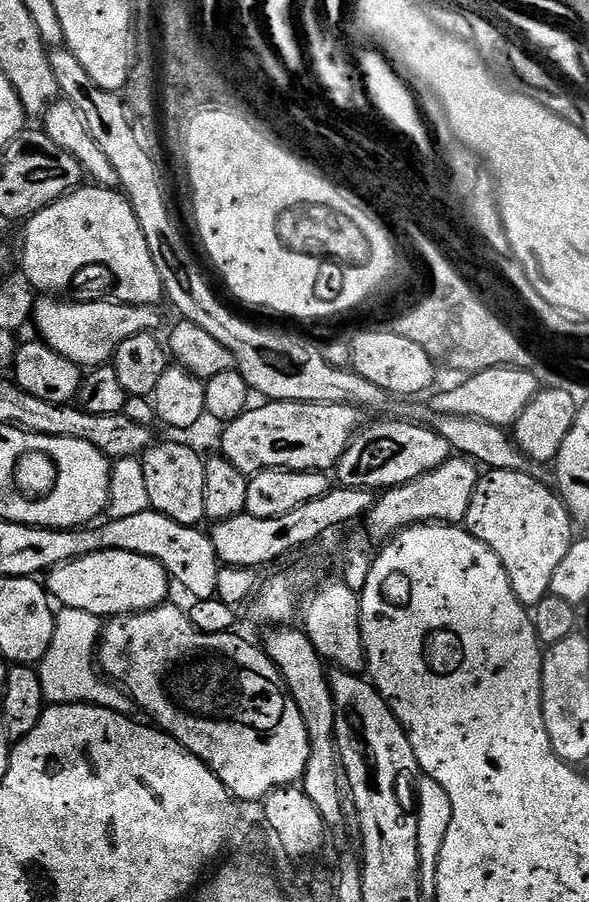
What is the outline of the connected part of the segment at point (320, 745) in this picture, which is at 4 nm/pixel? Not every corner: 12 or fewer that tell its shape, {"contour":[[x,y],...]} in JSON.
{"contour":[[299,627],[262,647],[310,738],[302,787],[325,825],[344,820],[326,662]]}

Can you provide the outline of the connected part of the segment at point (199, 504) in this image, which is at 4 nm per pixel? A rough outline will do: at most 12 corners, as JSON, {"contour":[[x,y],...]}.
{"contour":[[153,443],[142,474],[151,511],[205,519],[205,457]]}

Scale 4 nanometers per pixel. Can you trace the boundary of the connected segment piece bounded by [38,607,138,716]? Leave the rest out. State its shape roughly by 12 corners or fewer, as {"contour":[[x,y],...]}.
{"contour":[[61,607],[38,665],[49,705],[137,711],[98,667],[101,617]]}

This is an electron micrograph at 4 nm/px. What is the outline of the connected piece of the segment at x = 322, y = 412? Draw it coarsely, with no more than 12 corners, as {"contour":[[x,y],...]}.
{"contour":[[261,403],[219,451],[245,474],[335,469],[354,404]]}

